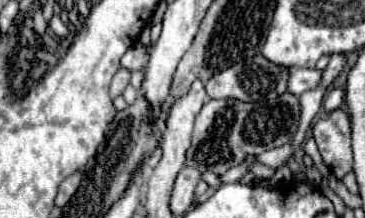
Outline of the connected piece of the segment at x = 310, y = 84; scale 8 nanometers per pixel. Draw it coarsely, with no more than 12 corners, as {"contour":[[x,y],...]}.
{"contour":[[293,69],[289,93],[301,93],[319,87],[321,71]]}

